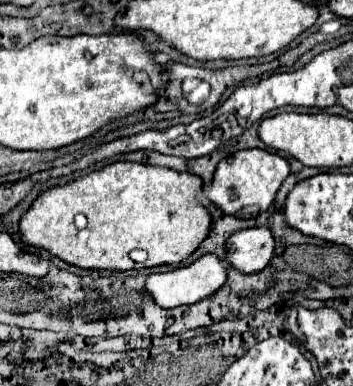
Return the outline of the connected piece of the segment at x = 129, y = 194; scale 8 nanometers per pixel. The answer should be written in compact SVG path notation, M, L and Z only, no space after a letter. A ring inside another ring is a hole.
M114 162L64 186L40 192L20 218L22 242L48 250L62 262L78 268L132 270L180 264L210 230L210 214L198 202L200 188L202 180L188 172L140 162ZM78 212L88 218L84 230L78 230L72 220ZM132 250L146 250L146 264L136 264L128 256Z

